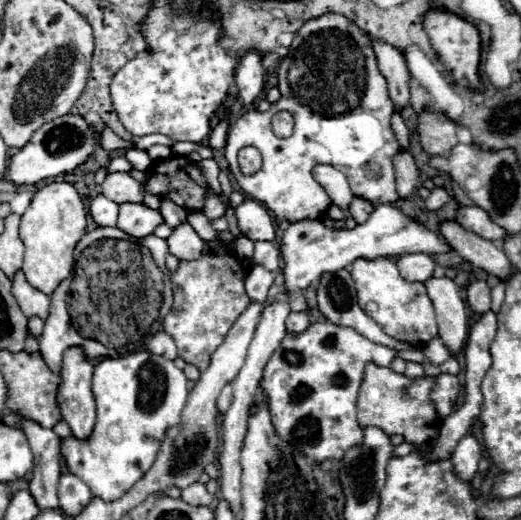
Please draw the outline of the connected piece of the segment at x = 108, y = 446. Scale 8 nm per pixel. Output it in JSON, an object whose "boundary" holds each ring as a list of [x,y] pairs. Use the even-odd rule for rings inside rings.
{"boundary":[[[146,350],[122,358],[102,358],[100,362],[96,362],[94,378],[92,378],[92,392],[98,410],[96,426],[90,440],[76,440],[74,436],[70,436],[62,442],[62,456],[68,464],[68,470],[80,480],[84,480],[90,486],[90,490],[102,500],[116,500],[124,496],[154,464],[158,444],[162,442],[166,430],[178,424],[182,408],[188,398],[186,382],[188,380],[184,372],[178,370],[172,360],[154,356]]]}

